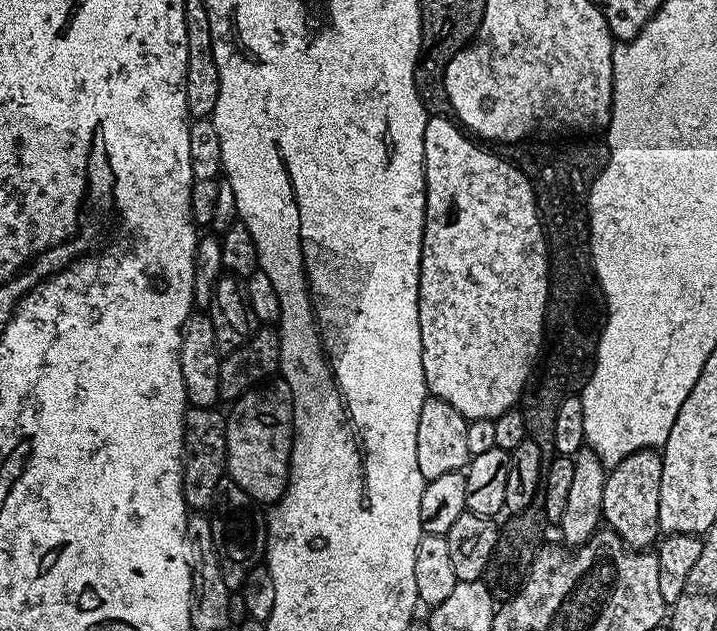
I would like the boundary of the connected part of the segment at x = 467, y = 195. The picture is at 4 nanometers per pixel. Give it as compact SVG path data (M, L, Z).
M429 115L424 139L424 181L426 182L426 218L422 238L420 259L420 285L418 286L418 322L422 334L422 370L424 381L431 395L450 402L458 414L470 420L496 420L502 414L513 411L520 403L520 395L533 372L535 362L542 352L544 317L548 311L548 289L550 287L550 261L548 241L544 239L544 227L540 225L540 212L536 209L536 195L532 182L516 167L511 159L503 160L475 144L447 115Z

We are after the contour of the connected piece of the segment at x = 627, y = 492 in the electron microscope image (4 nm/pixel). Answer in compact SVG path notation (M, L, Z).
M643 448L618 462L604 477L603 523L617 532L630 548L648 550L661 535L658 522L658 494L662 490L662 455Z

